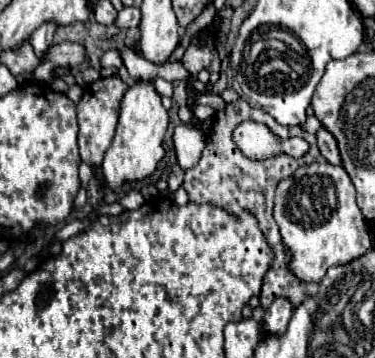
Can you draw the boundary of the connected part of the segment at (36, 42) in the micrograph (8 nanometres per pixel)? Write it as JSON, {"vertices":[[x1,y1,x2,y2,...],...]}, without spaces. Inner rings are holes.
{"vertices":[[47,21,43,25,39,25,33,35,31,35,31,45,35,49,35,53,41,57,45,53,45,49,51,45,53,41,53,35,55,35,55,29,57,29,57,23,53,21]]}

